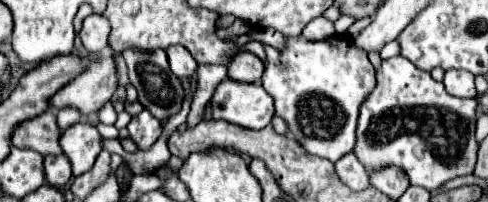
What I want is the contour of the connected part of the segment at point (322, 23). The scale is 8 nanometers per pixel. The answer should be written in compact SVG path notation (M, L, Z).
M320 16L304 28L302 36L308 40L326 40L326 38L336 36L336 32L334 32L334 24L330 20L326 20L324 16Z

